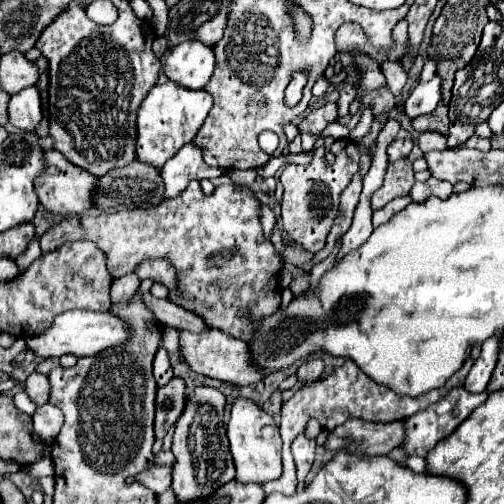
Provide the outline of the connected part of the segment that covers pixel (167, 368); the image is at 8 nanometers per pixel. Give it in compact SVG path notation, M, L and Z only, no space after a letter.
M160 346L154 356L154 376L158 384L166 384L166 380L172 378L172 366L168 362L168 352Z

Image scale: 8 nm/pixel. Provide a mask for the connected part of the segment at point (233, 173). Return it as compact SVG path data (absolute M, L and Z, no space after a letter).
M234 169L234 170L229 170L227 172L227 175L229 178L233 181L234 184L236 185L244 185L245 182L247 182L247 185L251 183L251 181L255 181L254 179L256 178L256 171L255 169L249 169L246 171Z

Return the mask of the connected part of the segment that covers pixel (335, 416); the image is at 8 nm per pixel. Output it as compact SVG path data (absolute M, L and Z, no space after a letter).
M468 358L464 362L464 366L442 386L436 390L430 390L422 396L406 396L406 394L396 394L392 388L374 382L370 376L366 376L354 360L346 360L340 368L336 368L332 374L306 384L304 388L300 388L290 400L286 400L282 404L282 420L280 420L280 434L282 434L282 465L283 473L277 480L263 484L263 490L266 495L272 492L280 492L286 496L296 492L297 476L296 467L291 453L292 442L298 434L304 432L304 424L308 422L308 416L314 416L316 420L320 420L324 430L334 430L338 424L346 422L350 416L358 416L364 420L372 420L372 422L390 422L390 420L400 420L400 418L410 418L412 414L428 408L430 404L438 402L440 398L444 398L452 388L458 388L464 384L468 372L472 368L472 358Z

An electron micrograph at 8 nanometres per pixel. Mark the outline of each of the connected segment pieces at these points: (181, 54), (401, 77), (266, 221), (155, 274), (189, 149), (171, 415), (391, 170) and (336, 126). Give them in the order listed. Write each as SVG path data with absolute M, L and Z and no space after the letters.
M198 40L182 42L166 56L164 74L184 88L204 88L216 68L214 50Z
M386 59L382 65L382 72L386 78L386 87L395 97L395 108L404 112L403 87L407 81L407 73L401 64Z
M264 204L264 206L262 206L262 228L264 228L264 236L266 236L266 238L272 238L274 226L276 226L276 218L274 218L272 210Z
M144 260L138 266L138 272L136 274L138 274L140 280L152 278L154 282L164 284L170 292L176 292L178 290L176 272L174 272L174 266L168 260Z
M186 144L178 156L172 156L164 168L160 170L166 184L166 198L178 196L182 190L186 190L190 180L204 180L204 178L216 178L222 176L224 170L210 168L202 160L202 148L196 144Z
M172 378L166 386L160 386L156 392L156 418L154 418L154 432L156 438L164 438L170 428L158 428L158 424L176 424L186 408L186 394L184 394L184 380Z
M408 158L390 162L386 168L386 178L384 184L380 186L380 190L376 190L370 198L372 210L378 210L382 206L386 206L390 200L404 196L410 192L412 184L414 184L414 170L412 170L412 162Z
M337 122L330 123L329 129L326 128L322 133L329 133L329 137L332 135L334 139L348 139L350 137L350 130L348 127L343 126Z

